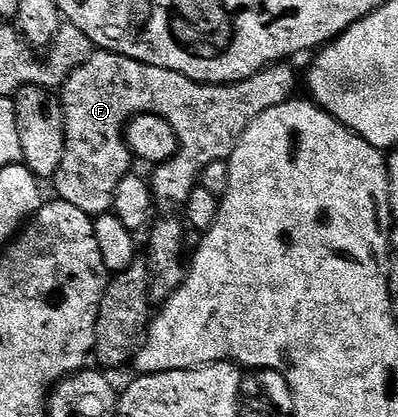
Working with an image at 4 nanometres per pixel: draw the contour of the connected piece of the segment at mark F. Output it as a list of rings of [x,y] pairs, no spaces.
[[[98,50],[87,62],[79,65],[75,73],[65,82],[61,89],[62,107],[65,119],[65,145],[63,161],[53,178],[56,196],[75,205],[90,217],[108,214],[112,208],[115,189],[123,177],[130,174],[134,158],[129,154],[125,143],[124,132],[127,123],[137,115],[162,116],[167,125],[175,129],[177,153],[171,161],[160,164],[151,175],[151,186],[156,206],[184,208],[185,202],[201,181],[203,169],[228,161],[239,145],[241,135],[267,109],[285,103],[294,98],[297,91],[297,71],[292,62],[272,63],[264,67],[258,75],[253,75],[241,83],[197,83],[194,79],[183,77],[171,69],[159,69],[155,65],[140,63],[128,59],[126,55],[112,55],[109,51]]]

